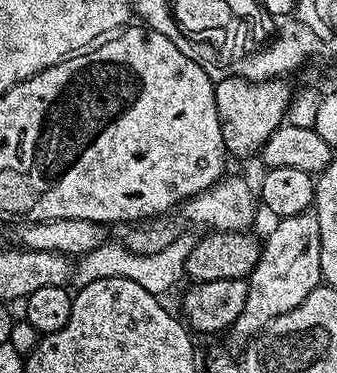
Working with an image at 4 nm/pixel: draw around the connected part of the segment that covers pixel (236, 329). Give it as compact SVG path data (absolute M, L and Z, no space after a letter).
M311 210L298 213L294 217L286 217L275 224L277 227L263 240L260 248L260 260L254 265L252 274L248 276L248 292L246 303L242 305L242 313L232 323L230 335L240 342L247 344L265 327L270 325L282 313L290 313L302 301L306 301L315 287L321 286L320 234L318 233L318 217Z

